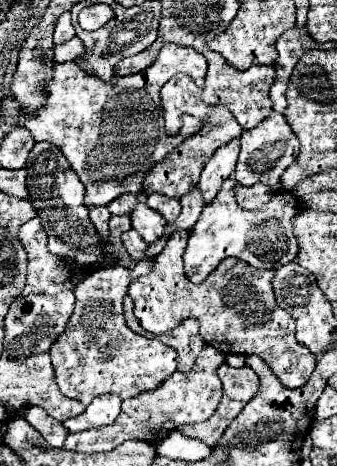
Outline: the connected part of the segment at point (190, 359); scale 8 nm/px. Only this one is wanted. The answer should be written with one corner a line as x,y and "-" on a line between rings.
195,319
181,321
175,329
163,333
159,337
159,341
167,343
169,347
173,347
177,351
177,355
179,355
177,371
191,371
199,351
205,347
203,339
199,337
199,321
195,321

